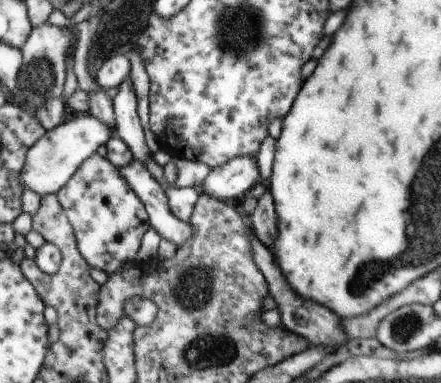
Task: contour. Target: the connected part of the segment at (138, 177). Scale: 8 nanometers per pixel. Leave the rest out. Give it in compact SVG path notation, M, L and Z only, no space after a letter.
M133 157L129 165L119 170L137 196L145 202L153 229L177 247L183 245L192 236L192 227L189 222L178 220L170 212L161 184L149 175L146 166Z

